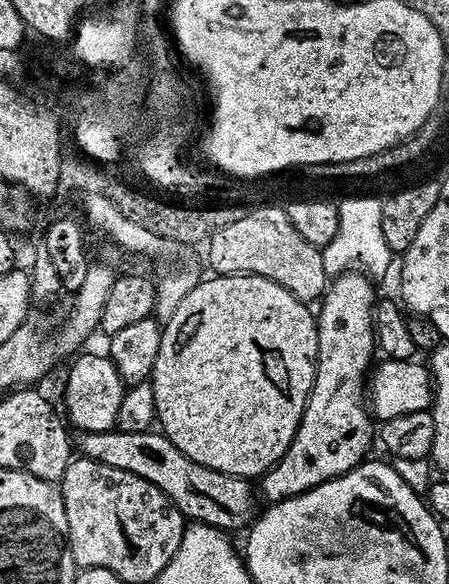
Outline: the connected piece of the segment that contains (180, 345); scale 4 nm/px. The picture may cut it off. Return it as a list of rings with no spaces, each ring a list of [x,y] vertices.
[[[212,275],[201,280],[178,306],[174,317],[162,326],[162,343],[158,343],[158,359],[154,359],[154,371],[151,375],[154,391],[154,407],[159,432],[182,451],[194,463],[202,463],[202,467],[210,467],[214,471],[222,471],[226,475],[259,479],[269,473],[286,455],[290,443],[300,426],[308,397],[312,394],[312,384],[316,374],[316,352],[318,351],[318,335],[316,334],[317,318],[305,302],[300,301],[286,287],[274,283],[265,277],[251,275]]]

